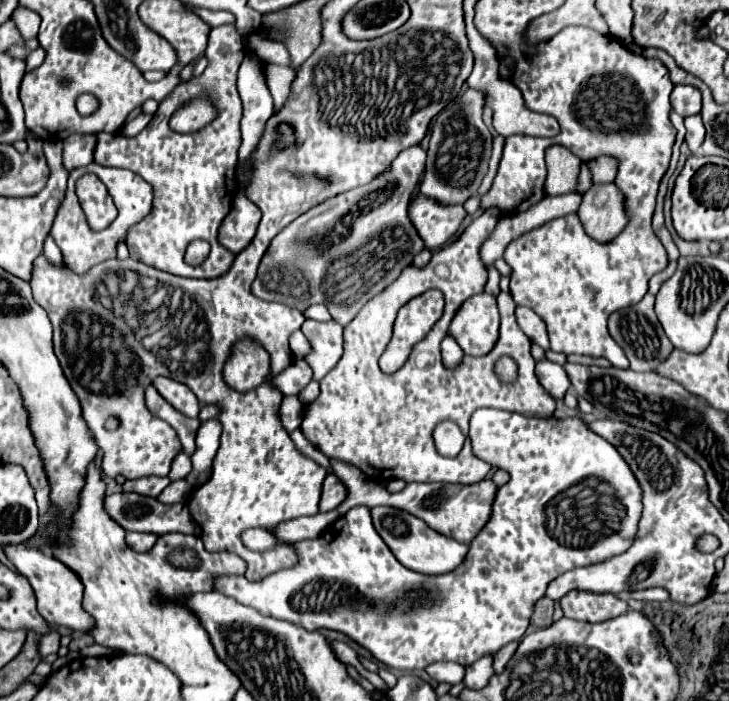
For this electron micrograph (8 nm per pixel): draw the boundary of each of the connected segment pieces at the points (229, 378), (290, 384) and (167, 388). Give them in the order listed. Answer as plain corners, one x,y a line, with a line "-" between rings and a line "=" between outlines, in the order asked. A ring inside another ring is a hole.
245,339
241,345
233,347
229,363
225,363
225,381
237,391
249,391
265,381
267,371
269,355
265,355
261,345
=
303,359
293,361
281,375
277,375
277,381
273,381
283,395
299,395
305,385
313,379
313,369
=
157,377
157,379
153,379
151,385
153,385
153,387
159,391
159,395
161,395
169,405
173,405
179,413
183,413
183,415
187,415
187,417
197,417
201,405
199,405
197,397
193,395
193,391
191,391
189,387
185,387
183,383
177,383
177,381
169,379
169,377

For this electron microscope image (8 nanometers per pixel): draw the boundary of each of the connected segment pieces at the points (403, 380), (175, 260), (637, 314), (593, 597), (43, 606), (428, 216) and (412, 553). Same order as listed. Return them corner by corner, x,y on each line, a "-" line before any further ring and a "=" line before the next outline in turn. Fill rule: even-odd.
487,211
487,213
483,213
483,215
481,215
481,217
477,217
477,219
475,219
469,227
465,227
465,229
463,229
463,233
461,233
461,235
459,235
453,243
449,243
447,247
443,247
443,249
435,251
435,255
431,257
429,265
425,265
423,269
417,269
417,267
413,267
413,265
405,267
405,271
403,271
403,275
401,275
401,281
395,281
393,285
385,287
385,291
381,291
381,293
377,293
374,298
369,299
369,301
363,305
363,308
360,310
355,319
353,319
353,321
344,328
343,349
345,349
345,353
343,353
341,361
337,363
337,367
321,379
319,397
317,397
313,403
305,405
305,411
303,411
303,423
301,423
301,431
305,433
305,437
307,437
307,439
309,439
309,441
317,447
317,449
321,449
321,451
323,451
329,459
341,459
341,461
353,463
353,465
355,465
355,467
359,467
359,469
361,469
367,477
369,477
369,465
373,465
373,467
377,467
377,469
381,469
381,471
391,471
391,473
395,475
395,479
403,479
403,481
441,481
441,483
461,483
461,485
471,485
471,483
481,481
481,479
483,479
483,477
485,477
491,469
491,466
488,463
481,461
481,459
477,459
477,457
471,453
471,449
469,449
469,437
467,437
467,433
469,433
469,417
473,415
473,411
477,411
477,409
481,409
481,407
493,407
493,409
515,411
515,413
521,413
521,415
527,415
527,417
545,417
545,415
551,415
551,413
555,411
555,399
553,399
551,395
547,395
547,391
545,391
545,389
541,387
541,383
537,381
537,375
535,375
535,359
533,359
533,355
531,355
531,341
529,341
529,339
525,337
525,333
517,327
515,317
515,310
517,306
508,292
501,291
496,297
500,314
500,328
499,339
497,341
497,345
493,347
493,351
491,351
491,353
487,353
485,357
465,357
465,359
463,359
463,363
461,363
455,371
445,369
445,367
443,367
443,363
441,363
439,343
445,339
447,327
449,327
449,323
451,323
451,319
453,319
453,315
455,315
457,307
459,307
465,299
469,299
471,295
477,295
477,293
481,293
481,291
485,289
485,283
487,283
487,269
483,267
483,263
481,263
481,259
479,259
479,247
481,247
481,243
485,241
485,237
493,231
493,227
495,227
495,223
497,223
499,219
501,219
501,215
497,215
497,211
-
429,289
439,289
439,291
443,293
443,297
445,297
445,311
443,311
441,319
437,321
421,343
413,345
413,349
411,349
411,357
405,361
403,369
401,369
401,371
395,371
395,373
391,373
391,375
385,375
385,373
381,371
381,367
379,367
379,357
383,355
383,351
385,351
385,349
387,349
387,345
389,345
391,327
393,327
393,323
395,323
395,319
397,319
397,311
399,311
399,307
401,307
403,303
407,303
409,299
413,299
413,297
417,297
417,295
421,295
421,293
425,293
425,291
429,291
-
501,355
511,355
511,357
517,361
517,365
519,365
519,379
517,379
515,383
509,383
509,385
507,385
507,383
501,383
501,381
495,377
495,373
493,373
493,365
495,365
495,361
497,361
-
441,421
453,421
453,423
457,423
457,425
459,425
459,429
461,429
461,431
465,433
465,437
467,437
467,441
465,441
465,445
463,445
461,453
459,453
455,459
445,459
445,457
441,457
441,455
437,453
437,449
435,449
435,443
433,443
433,429
435,429
=
221,25
211,29
209,43
205,49
205,57
209,61
207,69
201,77
193,77
187,83
177,85
167,99
161,101
151,123
135,137
99,133
97,135
97,151
95,163
105,167
123,167
141,175
149,185
153,185
153,207
151,213
133,225
127,233
127,247
133,259
143,261
161,271
193,277
193,279
211,279
223,275
235,255
219,243
219,227
231,209
231,201
235,197
237,181
237,151
241,145
241,117
243,105
235,87
237,69
245,57
245,45
235,25
-
209,91
217,93
217,107
221,107
221,115
205,127
205,131
193,135
181,135
169,129
169,117
173,111
197,97
199,93
-
193,239
205,239
211,243
211,253
207,261
199,267
191,267
183,261
185,249
=
647,293
637,305
629,309
619,309
609,317
609,333
629,357
633,371
653,371
673,351
673,345
669,343
667,335
661,331
661,323
655,317
653,301
655,297
=
573,589
561,599
563,615
577,621
601,623
627,613
627,601
613,593
591,593
=
25,543
7,545
5,553
7,553
9,561
15,565
15,569
31,581
31,587
33,587
35,597
37,597
39,613
43,615
43,619
47,623
63,625
67,629
83,631
83,633
89,633
95,627
95,619
83,609
83,603
81,603
83,601
83,583
75,575
75,571
71,571
65,563
61,563
59,559
55,559
49,553
29,549
=
419,195
411,205
409,205
409,217
419,231
421,239
425,241
425,247
435,251
441,247
461,225
465,217
463,205
437,205
433,199
425,199
=
371,507
371,519
373,519
375,531
381,535
381,539
385,539
385,545
389,545
391,553
399,559
399,563
417,573
425,573
425,575
451,573
453,569
459,567
459,563
467,555
469,545
457,543
455,539
439,535
425,521
405,511
397,511
393,507

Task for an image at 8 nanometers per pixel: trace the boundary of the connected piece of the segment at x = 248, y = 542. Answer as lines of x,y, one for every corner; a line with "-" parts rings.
259,527
257,529
247,529
241,535
241,539
243,539
243,545
253,549
253,551
267,551
267,549
273,549
277,545
275,535
271,535
265,529
259,529

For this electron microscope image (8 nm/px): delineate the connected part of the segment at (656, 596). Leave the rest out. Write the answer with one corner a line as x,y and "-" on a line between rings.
653,587
641,591
630,591
630,598
641,601
662,602
669,599
669,593
661,587

